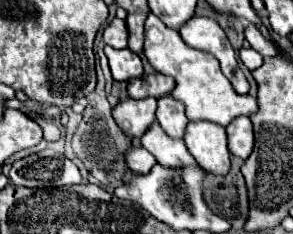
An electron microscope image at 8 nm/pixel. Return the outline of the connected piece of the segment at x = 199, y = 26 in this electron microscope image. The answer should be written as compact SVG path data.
M194 16L180 30L180 36L188 46L212 54L220 62L222 74L232 82L232 86L238 94L248 94L250 92L250 84L248 84L244 72L238 66L236 52L230 46L230 42L226 38L226 32L218 26L216 20Z

